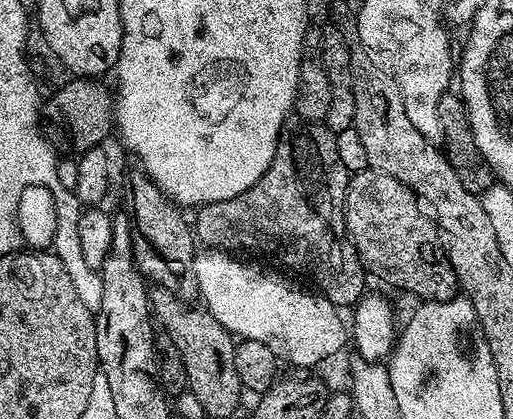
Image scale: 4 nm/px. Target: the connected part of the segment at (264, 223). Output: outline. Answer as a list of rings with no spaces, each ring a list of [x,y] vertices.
[[[294,114],[280,130],[276,154],[265,174],[236,198],[203,204],[197,209],[195,216],[198,217],[193,217],[192,227],[207,249],[238,254],[243,248],[258,256],[275,256],[283,269],[291,268],[286,270],[307,276],[309,283],[331,300],[335,308],[346,310],[362,299],[368,281],[368,273],[358,260],[358,251],[346,234],[346,189],[350,187],[350,178],[351,173],[347,172],[344,162],[340,162],[335,133],[325,123],[304,122],[301,116]]]

